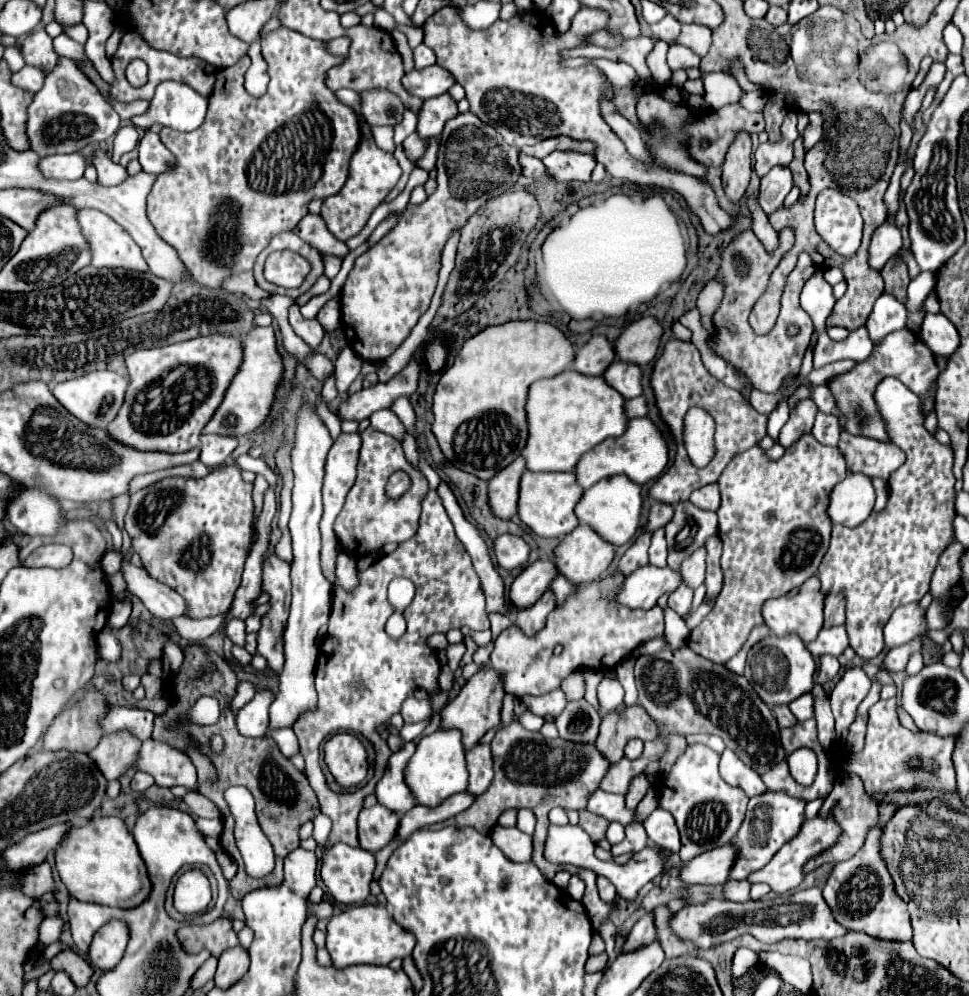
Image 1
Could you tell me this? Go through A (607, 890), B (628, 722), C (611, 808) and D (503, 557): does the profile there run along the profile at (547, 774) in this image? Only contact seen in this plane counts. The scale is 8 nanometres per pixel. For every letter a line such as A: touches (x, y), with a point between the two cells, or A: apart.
A: touches (599, 895)
B: touches (601, 753)
C: touches (591, 793)
D: apart

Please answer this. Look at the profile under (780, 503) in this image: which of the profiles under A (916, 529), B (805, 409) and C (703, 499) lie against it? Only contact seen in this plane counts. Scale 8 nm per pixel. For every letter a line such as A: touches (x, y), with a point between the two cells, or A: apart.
A: touches (826, 550)
B: touches (797, 439)
C: touches (720, 495)

